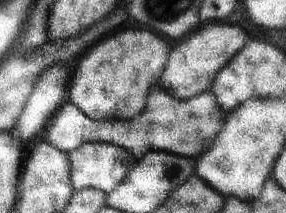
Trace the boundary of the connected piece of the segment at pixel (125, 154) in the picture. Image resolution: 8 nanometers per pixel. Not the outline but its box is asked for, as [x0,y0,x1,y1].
[69,142,137,192]

